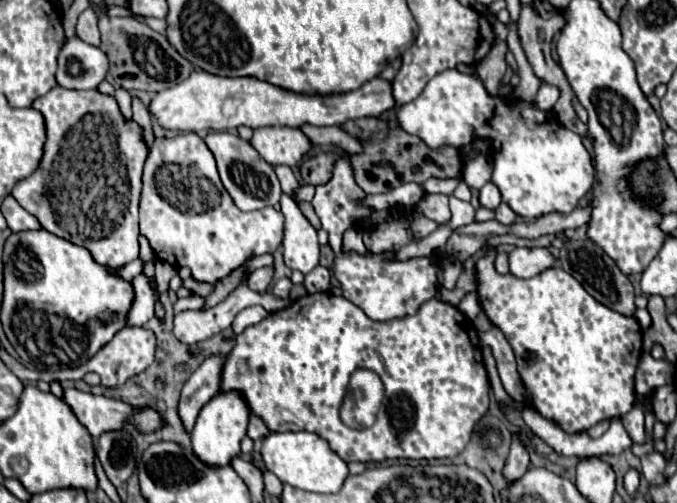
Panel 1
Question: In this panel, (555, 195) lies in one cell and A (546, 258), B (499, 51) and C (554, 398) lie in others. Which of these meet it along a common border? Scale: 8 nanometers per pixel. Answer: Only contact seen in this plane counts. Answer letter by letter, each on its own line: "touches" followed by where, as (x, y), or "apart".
A: apart
B: touches (483, 85)
C: apart

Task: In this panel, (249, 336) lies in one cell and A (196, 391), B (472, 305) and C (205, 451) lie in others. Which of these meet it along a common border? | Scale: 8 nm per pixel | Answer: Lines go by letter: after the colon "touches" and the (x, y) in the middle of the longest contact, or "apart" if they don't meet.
A: touches (220, 373)
B: touches (463, 313)
C: touches (240, 394)

